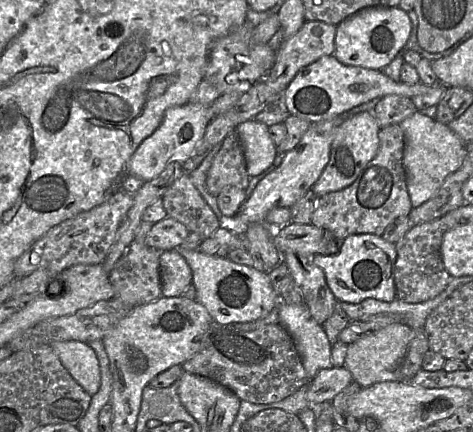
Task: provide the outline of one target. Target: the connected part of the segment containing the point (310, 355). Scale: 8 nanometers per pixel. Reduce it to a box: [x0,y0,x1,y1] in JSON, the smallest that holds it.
[279,302,333,380]

